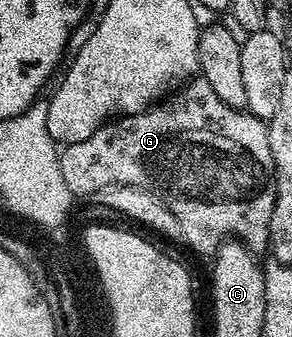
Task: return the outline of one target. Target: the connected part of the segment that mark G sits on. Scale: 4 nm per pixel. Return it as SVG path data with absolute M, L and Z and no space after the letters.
M197 76L190 82L184 83L179 90L168 95L167 98L159 101L147 110L140 111L139 114L125 114L115 120L109 120L86 140L78 140L78 144L70 144L60 150L60 167L62 168L62 180L66 180L66 188L70 188L73 196L91 196L100 189L108 186L134 186L138 189L146 190L155 195L164 203L166 208L174 214L174 219L181 225L181 236L185 243L192 250L197 250L200 254L215 255L216 249L229 240L239 240L252 251L260 256L268 250L268 237L270 236L270 216L274 212L274 200L276 199L276 173L274 172L274 160L270 156L270 136L268 128L260 119L244 110L235 110L230 104L226 104L218 98L214 88L206 84L203 76Z

